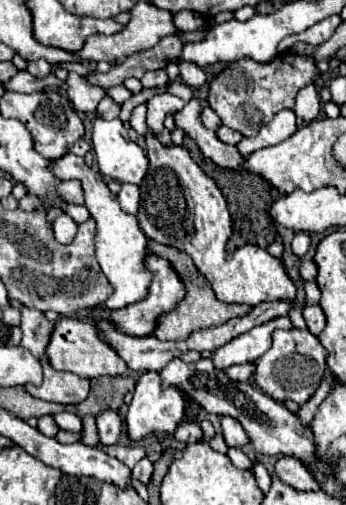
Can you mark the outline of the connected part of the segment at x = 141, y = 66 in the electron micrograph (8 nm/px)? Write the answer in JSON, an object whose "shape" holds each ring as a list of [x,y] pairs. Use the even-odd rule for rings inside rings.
{"shape":[[[175,34],[165,36],[165,38],[161,38],[161,42],[157,42],[157,46],[131,54],[127,60],[113,64],[107,74],[93,72],[91,76],[87,76],[87,80],[101,88],[119,86],[119,84],[123,84],[125,78],[131,78],[131,76],[141,80],[143,74],[149,70],[167,68],[167,64],[171,64],[173,60],[177,60],[181,56],[181,50],[183,50],[183,42]]]}

